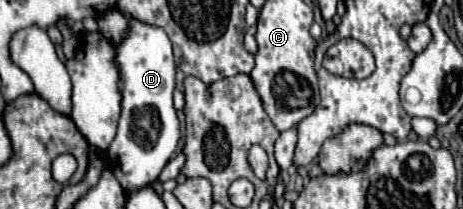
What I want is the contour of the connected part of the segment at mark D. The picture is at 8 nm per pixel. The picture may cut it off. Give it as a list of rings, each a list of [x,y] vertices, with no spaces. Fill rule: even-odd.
[[[130,18],[130,36],[126,36],[116,50],[124,98],[118,134],[108,146],[108,160],[124,190],[130,192],[154,182],[178,148],[180,120],[174,110],[176,64],[166,32],[134,18]]]

